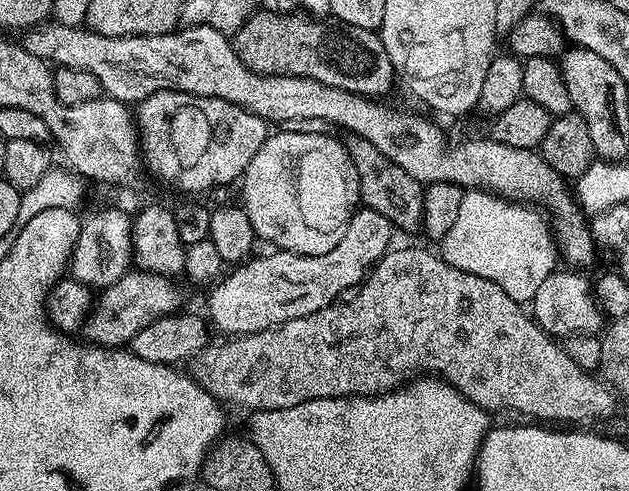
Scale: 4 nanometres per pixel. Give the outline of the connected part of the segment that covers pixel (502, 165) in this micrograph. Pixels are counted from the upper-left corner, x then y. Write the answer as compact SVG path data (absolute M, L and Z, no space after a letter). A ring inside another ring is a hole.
M55 21L45 22L43 25L31 28L22 35L22 46L26 49L26 53L34 53L34 57L43 59L45 63L49 65L55 65L56 67L69 67L70 69L86 69L90 73L94 73L94 77L98 77L100 82L100 90L109 99L117 99L119 103L125 105L135 105L140 102L140 100L150 97L155 91L181 91L182 93L190 93L191 95L197 95L198 97L214 97L215 99L221 99L222 101L230 101L234 105L239 107L245 107L250 113L254 113L258 117L262 117L265 123L269 125L275 125L275 123L280 123L276 125L293 125L296 122L306 121L307 119L317 118L318 121L322 121L326 125L331 125L332 123L336 127L345 127L346 130L352 131L351 133L355 138L365 139L370 141L370 145L374 145L374 149L378 149L386 157L390 157L390 161L394 161L402 169L406 169L406 173L410 173L410 177L414 177L419 183L429 185L434 182L452 182L454 185L463 189L479 189L482 191L490 191L493 195L501 195L504 199L510 199L513 201L519 201L525 205L541 205L540 203L545 203L546 206L552 210L552 215L550 214L551 222L554 224L554 238L556 240L556 246L558 248L559 254L562 256L563 262L565 264L571 265L576 269L588 269L592 262L596 259L596 251L598 252L598 244L592 236L592 228L586 222L585 216L582 214L581 208L578 206L577 200L573 198L564 186L566 186L565 180L561 175L554 169L550 169L550 165L546 165L543 155L537 153L536 151L527 151L526 149L514 149L510 145L502 145L491 139L490 137L484 137L484 139L468 139L465 143L456 143L453 147L444 147L444 135L435 127L434 124L430 123L426 119L422 119L418 115L410 115L402 111L395 111L392 107L379 107L379 102L376 102L373 98L366 95L356 95L353 91L343 91L337 87L330 87L328 85L322 85L318 81L313 79L302 79L296 78L293 75L260 75L257 71L252 71L245 65L245 63L240 60L236 50L232 48L232 40L229 38L225 32L219 31L218 29L210 29L206 25L198 25L197 27L191 25L181 26L175 31L170 31L166 35L123 35L122 37L106 37L105 35L99 35L93 31L85 29L83 26L78 27L67 27L61 23Z

